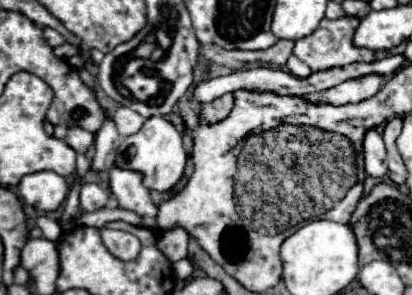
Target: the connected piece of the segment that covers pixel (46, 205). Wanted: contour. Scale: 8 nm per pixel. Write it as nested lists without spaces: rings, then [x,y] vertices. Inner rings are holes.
[[[42,170],[26,174],[18,184],[18,192],[26,204],[34,206],[36,210],[50,212],[66,200],[68,184],[56,172]]]

